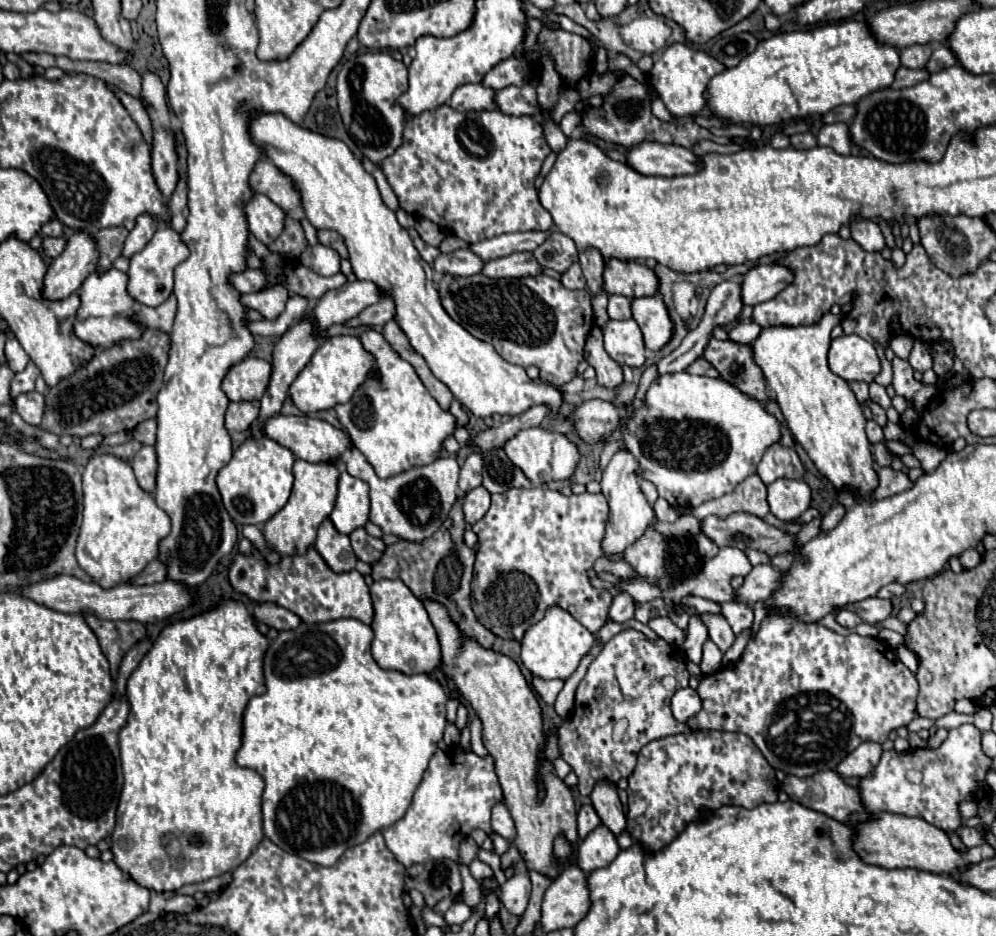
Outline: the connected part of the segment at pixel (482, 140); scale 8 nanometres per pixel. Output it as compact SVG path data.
M443 104L437 110L409 118L403 130L403 144L393 156L381 162L381 170L399 198L399 208L415 218L433 220L441 230L459 236L467 244L481 242L505 232L547 232L553 228L549 212L539 204L535 178L551 152L543 126L531 116L509 116L501 110L457 112Z

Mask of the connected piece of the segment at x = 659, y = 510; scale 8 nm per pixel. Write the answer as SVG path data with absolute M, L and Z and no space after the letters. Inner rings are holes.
M657 498L657 504L653 504L653 510L657 520L663 520L663 522L675 522L679 518L679 514L661 498Z

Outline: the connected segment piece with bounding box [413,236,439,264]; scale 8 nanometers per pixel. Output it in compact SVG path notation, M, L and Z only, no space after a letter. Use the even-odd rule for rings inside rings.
M419 236L413 240L413 244L415 244L415 248L419 250L419 254L421 254L421 258L425 260L425 262L429 262L429 264L433 264L433 260L437 258L437 254L439 254L439 248L435 248L435 246L429 246L429 244L425 244Z

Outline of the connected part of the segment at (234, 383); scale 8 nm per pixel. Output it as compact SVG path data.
M249 356L243 362L235 364L223 380L223 390L227 398L231 402L261 400L269 386L271 370L273 366L269 362L255 356Z

